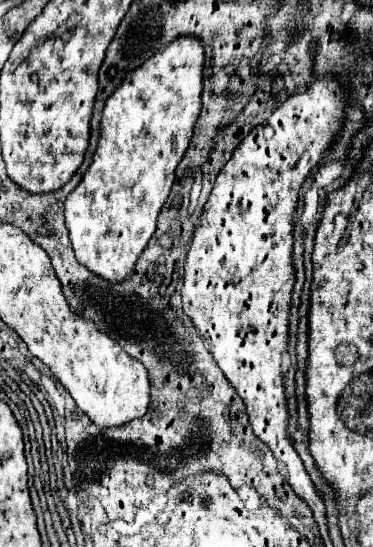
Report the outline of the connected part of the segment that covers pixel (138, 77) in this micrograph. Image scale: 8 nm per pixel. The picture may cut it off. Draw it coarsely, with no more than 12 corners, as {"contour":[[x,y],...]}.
{"contour":[[182,35],[104,105],[64,201],[76,259],[128,277],[200,113]]}

